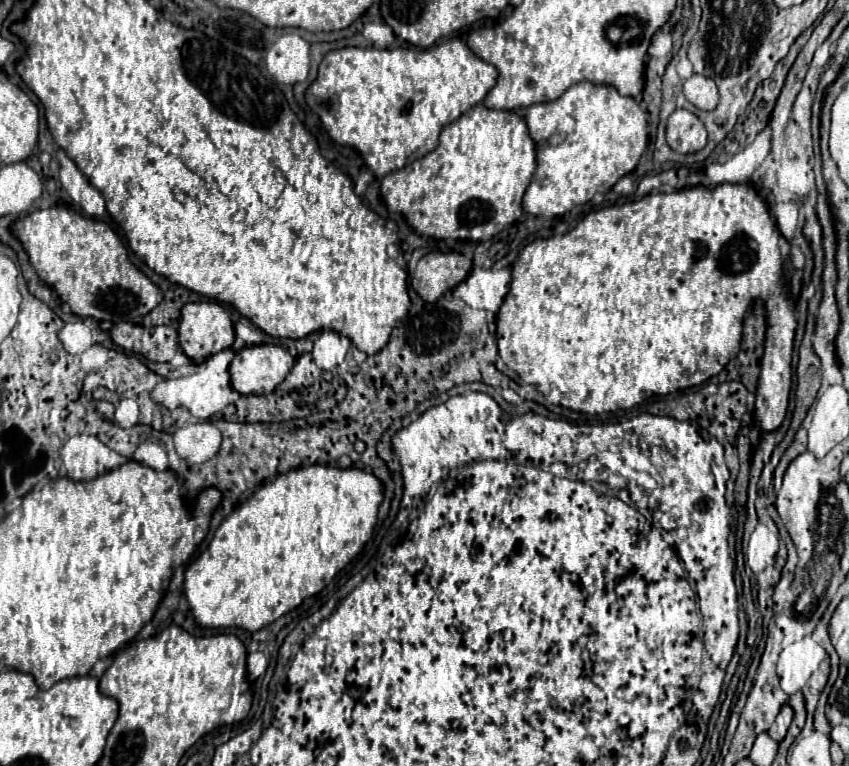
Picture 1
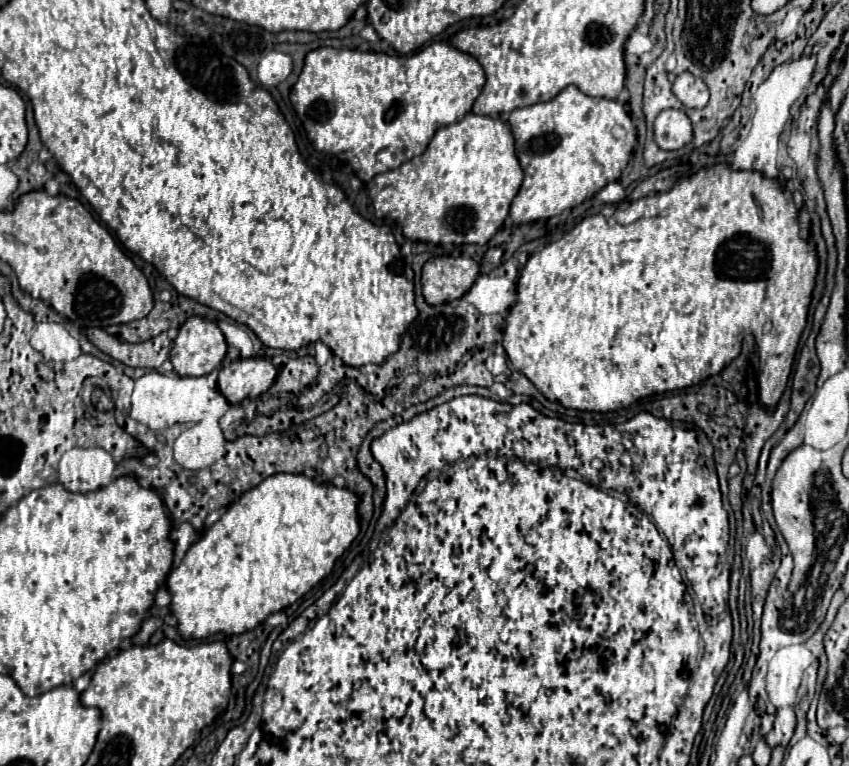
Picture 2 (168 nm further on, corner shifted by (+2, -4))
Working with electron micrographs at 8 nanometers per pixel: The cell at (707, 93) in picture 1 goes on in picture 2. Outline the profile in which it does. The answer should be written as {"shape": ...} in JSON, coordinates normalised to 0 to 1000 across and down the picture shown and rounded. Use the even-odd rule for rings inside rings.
{"shape":[[[813,95],[796,98],[792,108],[792,121],[803,132],[806,140],[817,140],[817,142],[827,142],[836,127],[832,108]]]}

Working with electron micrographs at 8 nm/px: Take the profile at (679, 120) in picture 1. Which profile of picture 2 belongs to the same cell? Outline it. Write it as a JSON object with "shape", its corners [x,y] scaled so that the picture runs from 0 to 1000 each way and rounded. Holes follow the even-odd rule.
{"shape":[[[784,142],[770,158],[770,181],[777,195],[794,197],[815,184],[815,161],[801,142]]]}

